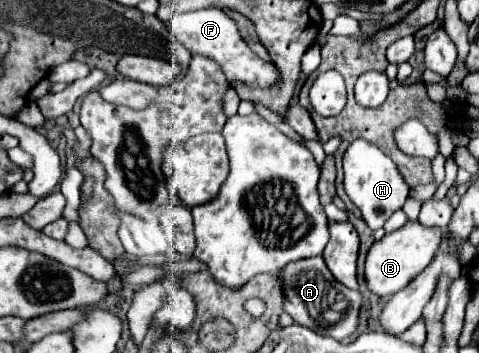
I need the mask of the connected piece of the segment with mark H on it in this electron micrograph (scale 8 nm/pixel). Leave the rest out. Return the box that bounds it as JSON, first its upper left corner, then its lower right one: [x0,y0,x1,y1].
[344,141,410,231]

